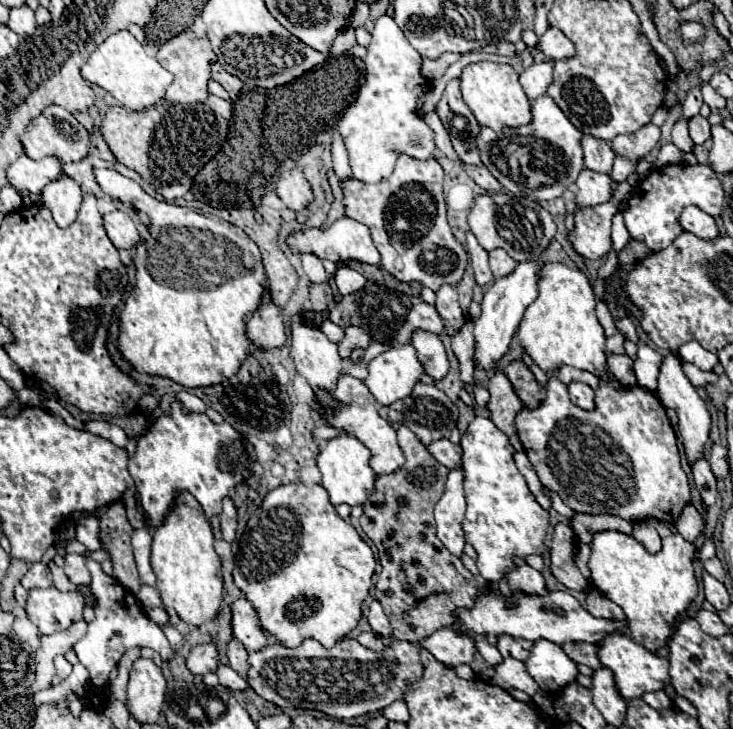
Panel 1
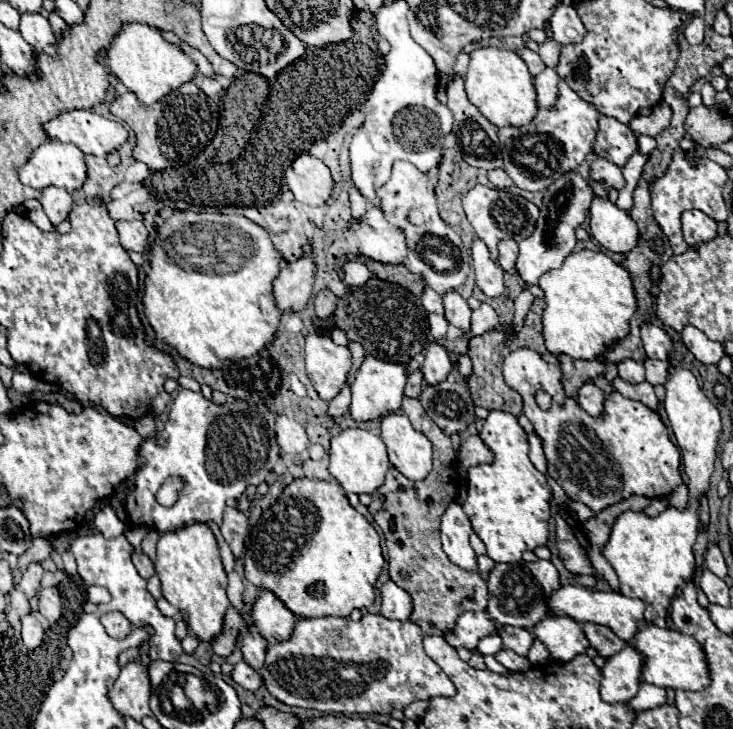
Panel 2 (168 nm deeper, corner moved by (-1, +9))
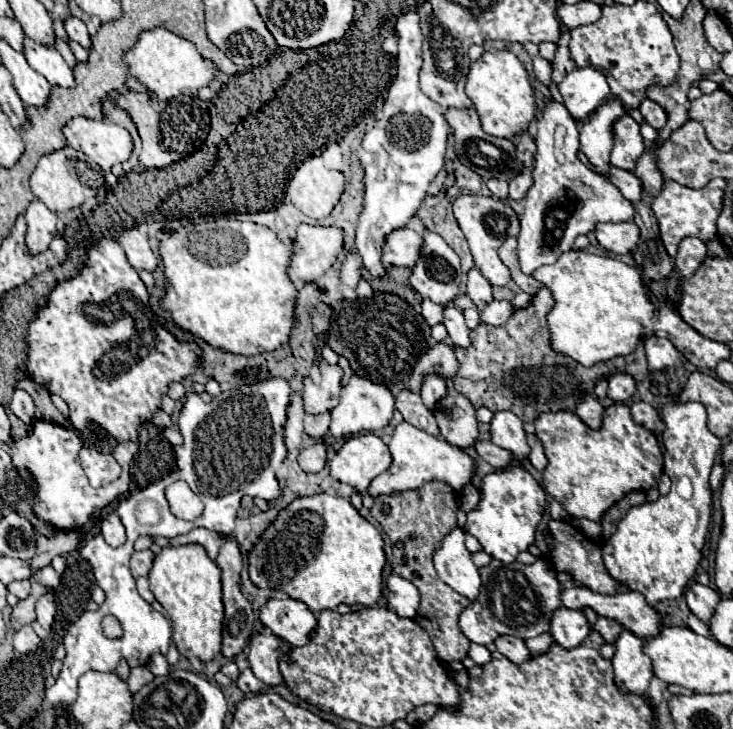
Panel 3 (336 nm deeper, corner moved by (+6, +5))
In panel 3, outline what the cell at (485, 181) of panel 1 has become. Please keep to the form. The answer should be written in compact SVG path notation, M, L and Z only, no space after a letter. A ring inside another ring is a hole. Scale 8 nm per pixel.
M489 179L489 181L487 181L487 187L491 189L493 197L497 197L497 199L507 199L507 181Z

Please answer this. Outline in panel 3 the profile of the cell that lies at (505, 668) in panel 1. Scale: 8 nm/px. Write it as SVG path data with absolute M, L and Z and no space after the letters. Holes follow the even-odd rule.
M543 633L543 635L537 635L537 637L533 637L533 639L527 639L525 643L527 643L531 655L539 655L539 653L545 653L555 641L553 641L551 633Z

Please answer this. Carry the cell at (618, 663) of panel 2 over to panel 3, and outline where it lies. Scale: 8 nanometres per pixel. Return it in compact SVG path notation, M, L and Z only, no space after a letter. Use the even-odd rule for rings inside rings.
M625 629L615 641L615 647L613 669L617 685L631 693L643 695L655 675L651 659L643 653L643 639Z

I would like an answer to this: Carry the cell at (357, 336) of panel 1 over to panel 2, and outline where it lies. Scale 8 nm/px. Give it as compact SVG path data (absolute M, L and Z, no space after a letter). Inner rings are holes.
M348 343L348 349L352 351L352 357L354 357L354 365L352 365L352 373L348 375L348 381L352 383L354 381L354 373L356 373L356 369L362 365L362 361L364 361L364 357L366 357L366 353L364 353L364 347L360 345L360 343Z

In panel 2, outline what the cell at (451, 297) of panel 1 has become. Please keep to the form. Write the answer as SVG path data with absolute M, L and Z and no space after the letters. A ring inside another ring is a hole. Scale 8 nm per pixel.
M448 291L442 297L444 301L444 315L448 319L448 323L452 323L454 327L468 331L470 329L470 307L466 303L466 299L458 293L458 291Z

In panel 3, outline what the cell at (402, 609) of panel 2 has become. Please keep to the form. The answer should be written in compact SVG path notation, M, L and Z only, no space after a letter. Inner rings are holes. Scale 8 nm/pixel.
M391 575L387 579L387 589L389 589L389 609L393 609L399 617L415 617L417 615L417 609L419 609L419 591L417 587L399 577L399 575Z

